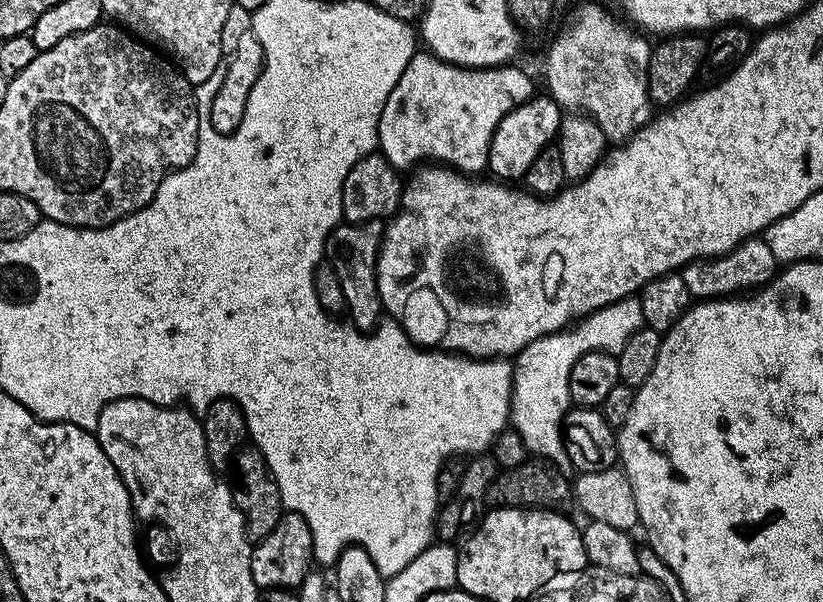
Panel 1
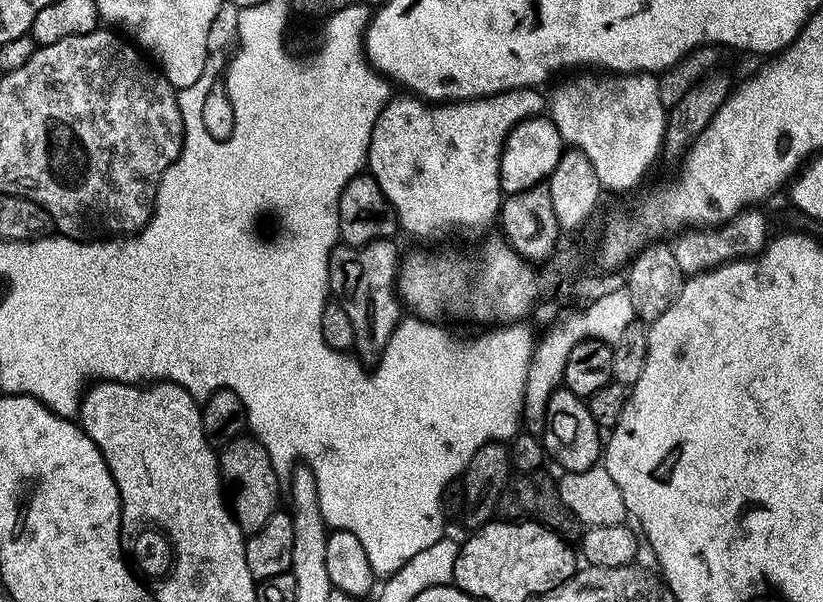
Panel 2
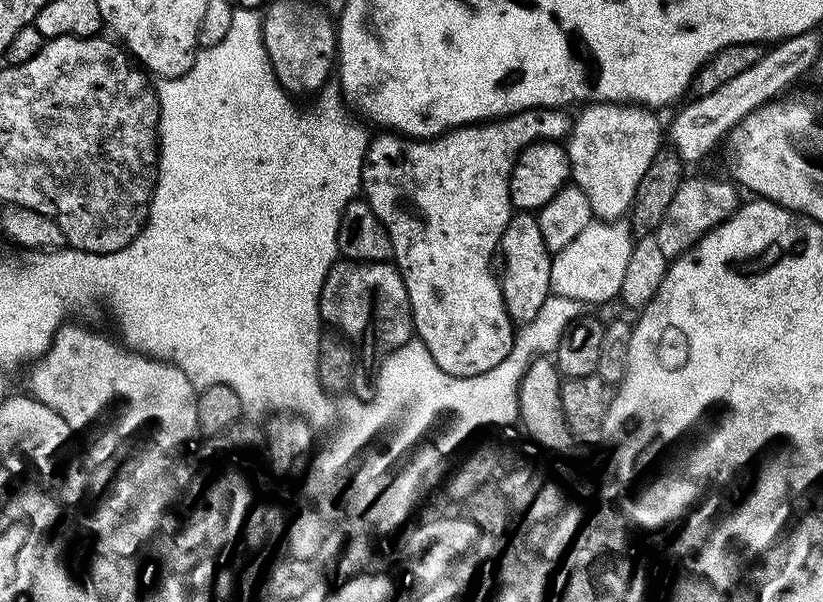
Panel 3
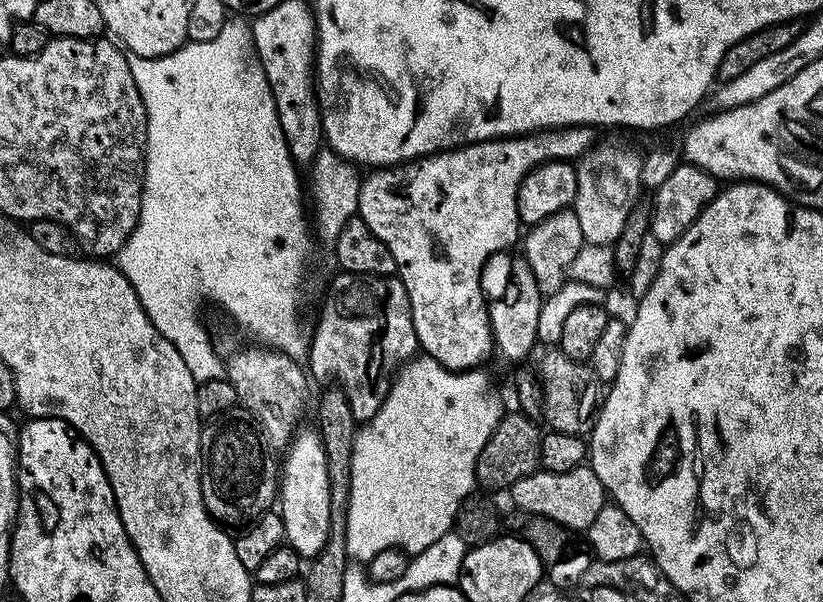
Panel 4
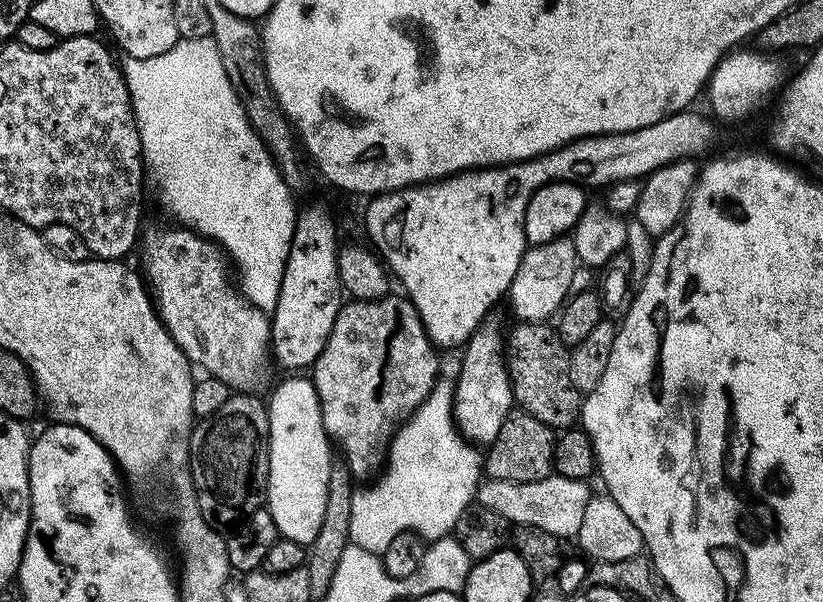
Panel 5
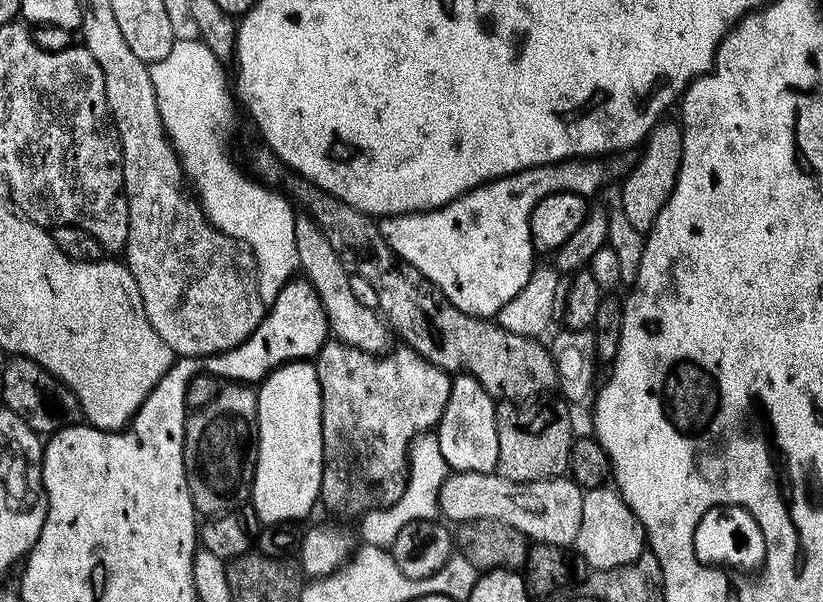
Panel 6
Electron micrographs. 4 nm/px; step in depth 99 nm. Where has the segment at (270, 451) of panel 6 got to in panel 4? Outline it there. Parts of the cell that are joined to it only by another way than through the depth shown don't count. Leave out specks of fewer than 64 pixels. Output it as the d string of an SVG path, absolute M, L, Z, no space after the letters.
M297 431L286 449L288 457L284 460L284 468L282 464L282 475L278 480L278 511L280 517L284 519L284 534L287 543L301 558L311 558L318 555L328 541L332 530L332 519L330 518L332 503L330 502L330 478L326 466L326 454L320 441L319 431L304 431Z

